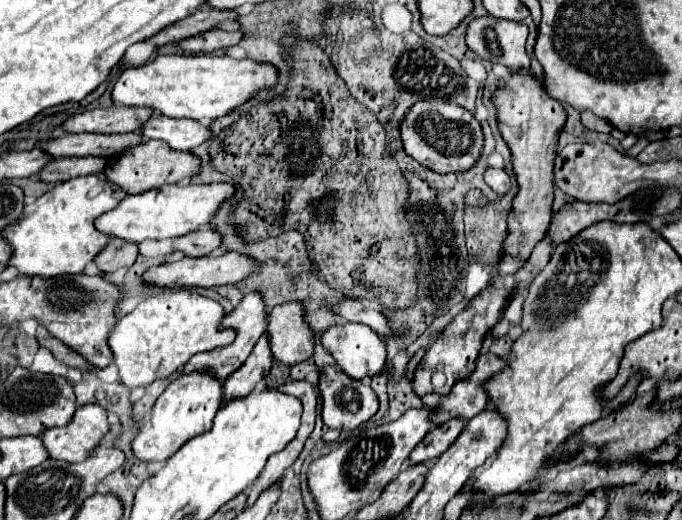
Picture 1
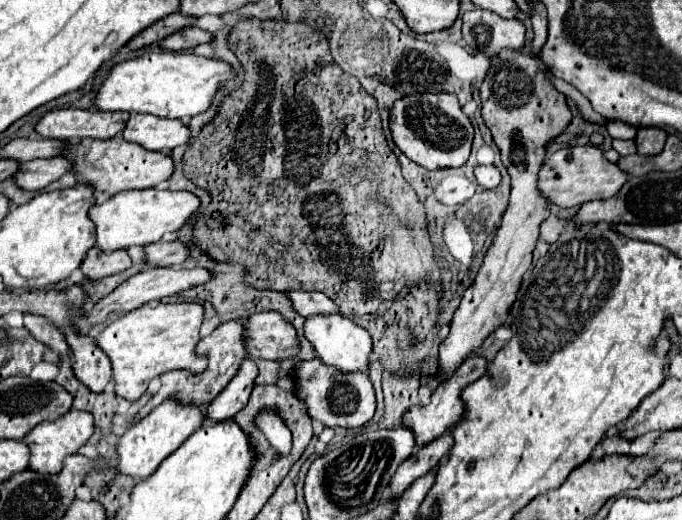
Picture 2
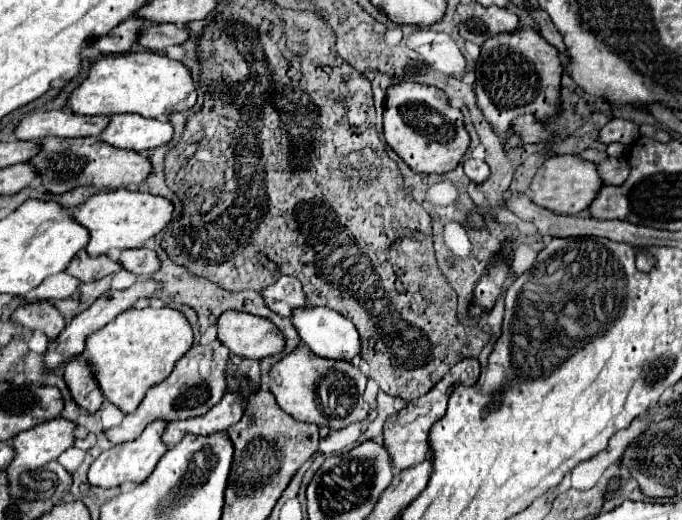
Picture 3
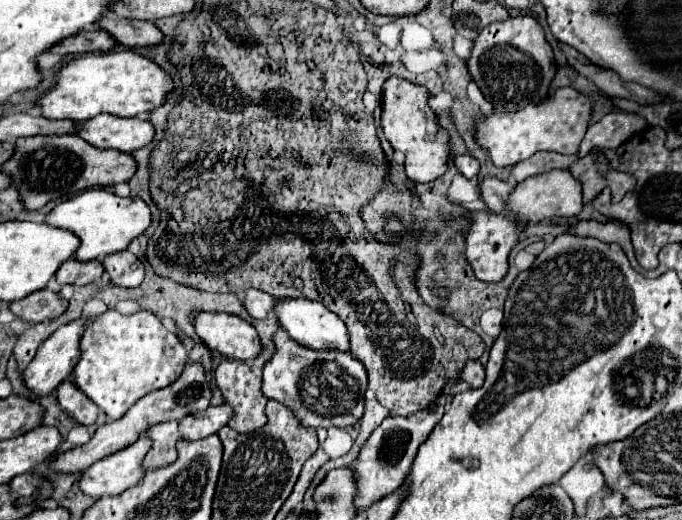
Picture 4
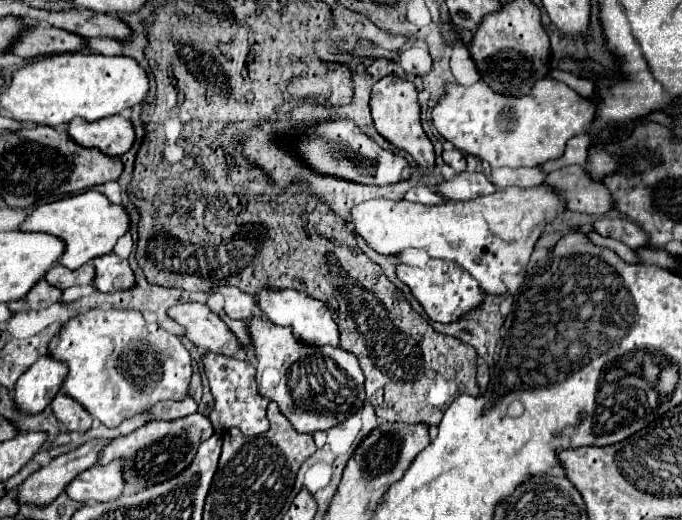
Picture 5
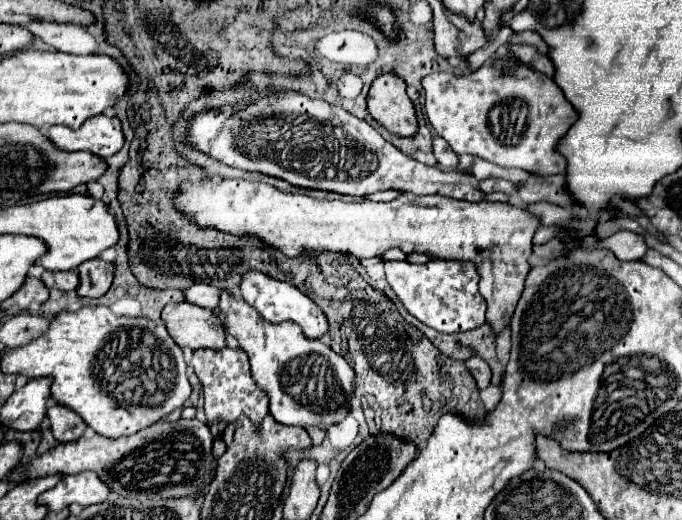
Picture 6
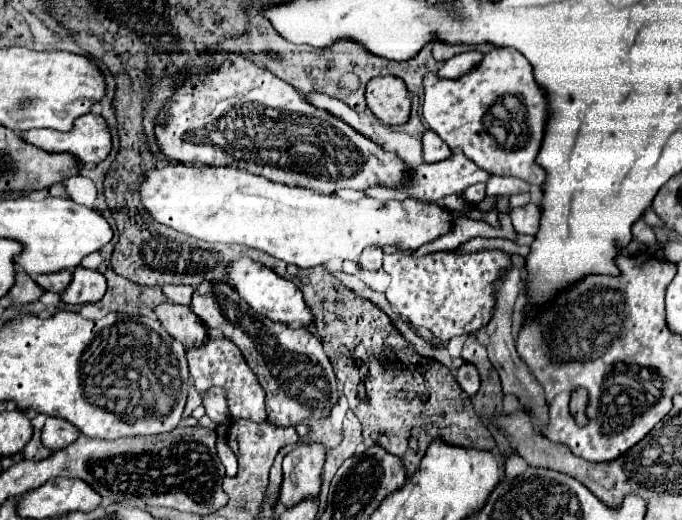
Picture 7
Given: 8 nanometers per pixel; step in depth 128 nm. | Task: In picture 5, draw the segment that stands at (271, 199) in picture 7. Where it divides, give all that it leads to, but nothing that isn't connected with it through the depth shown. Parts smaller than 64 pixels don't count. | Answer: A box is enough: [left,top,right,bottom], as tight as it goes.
[350,184,564,296]

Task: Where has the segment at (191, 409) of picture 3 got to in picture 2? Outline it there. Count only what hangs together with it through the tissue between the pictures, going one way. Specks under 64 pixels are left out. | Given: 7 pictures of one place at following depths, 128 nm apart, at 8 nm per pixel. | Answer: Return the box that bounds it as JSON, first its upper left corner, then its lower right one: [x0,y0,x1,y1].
[132,320,246,424]

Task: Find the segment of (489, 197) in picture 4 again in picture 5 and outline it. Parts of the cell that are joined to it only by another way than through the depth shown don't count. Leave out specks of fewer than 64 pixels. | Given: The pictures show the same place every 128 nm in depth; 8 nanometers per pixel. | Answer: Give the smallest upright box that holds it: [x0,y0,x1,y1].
[436,172,496,200]

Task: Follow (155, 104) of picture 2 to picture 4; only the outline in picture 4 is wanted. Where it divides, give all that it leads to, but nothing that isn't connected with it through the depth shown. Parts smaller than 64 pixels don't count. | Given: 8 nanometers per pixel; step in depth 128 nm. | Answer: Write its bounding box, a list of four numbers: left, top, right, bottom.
[36,50,170,122]

